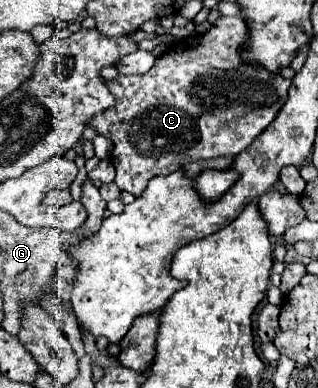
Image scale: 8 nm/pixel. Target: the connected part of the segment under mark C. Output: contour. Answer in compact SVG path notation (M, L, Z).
M223 16L211 26L211 30L189 36L187 42L171 46L155 60L153 68L147 74L117 76L111 80L109 90L113 90L117 106L113 106L113 110L105 110L105 114L95 114L87 122L115 144L111 152L111 162L117 168L115 184L135 196L147 188L147 182L151 178L171 174L191 160L219 158L229 154L235 156L243 152L253 142L253 138L271 124L287 98L291 80L241 58L245 46L251 42L245 18Z

